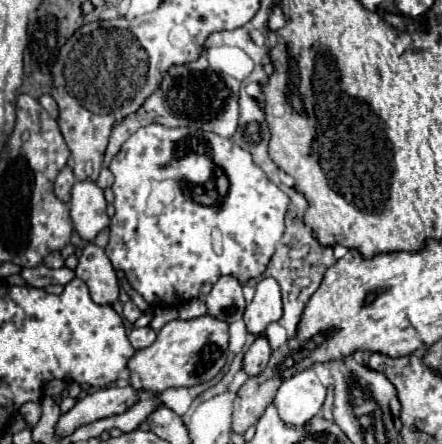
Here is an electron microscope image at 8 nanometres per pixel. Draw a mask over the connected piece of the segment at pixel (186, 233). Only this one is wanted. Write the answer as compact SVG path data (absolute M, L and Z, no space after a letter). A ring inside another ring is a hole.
M145 125L141 129L137 129L125 143L123 147L119 149L119 153L113 157L111 165L109 165L115 181L111 185L113 193L115 193L115 215L111 217L111 231L109 231L109 243L105 247L105 253L107 257L111 259L111 265L113 269L117 271L123 271L127 283L153 307L161 307L161 305L173 305L173 307L179 307L191 299L203 299L209 289L217 283L217 279L221 275L229 275L233 273L241 283L247 283L247 279L251 277L259 277L263 271L265 271L265 265L269 263L269 257L273 255L273 249L277 245L277 241L281 239L283 231L285 231L285 223L283 223L283 217L285 217L285 211L287 211L287 205L289 205L289 197L273 183L269 181L269 177L263 173L261 167L257 167L251 159L251 155L247 151L243 151L239 145L231 143L229 139L225 137L219 137L215 133L207 133L207 131L201 131L201 129L195 129L195 127L177 127L177 129L171 129L171 127L165 127L165 125Z

